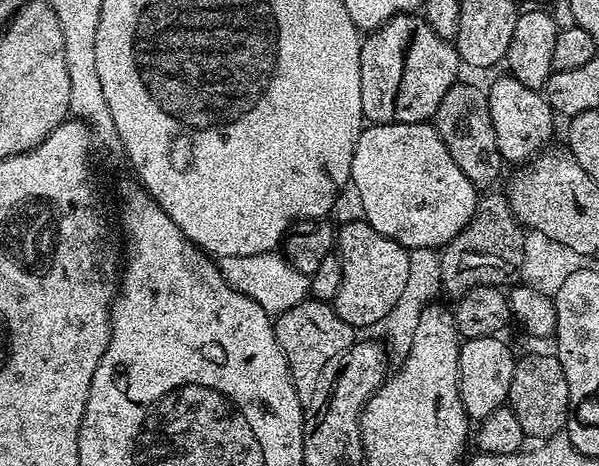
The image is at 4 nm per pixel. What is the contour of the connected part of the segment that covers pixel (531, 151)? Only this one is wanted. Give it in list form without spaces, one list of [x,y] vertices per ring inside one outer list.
[[[505,76],[492,87],[487,87],[486,93],[490,104],[490,120],[494,120],[498,152],[505,163],[527,163],[551,143],[548,141],[552,138],[554,111],[540,90],[532,90],[516,78]]]

